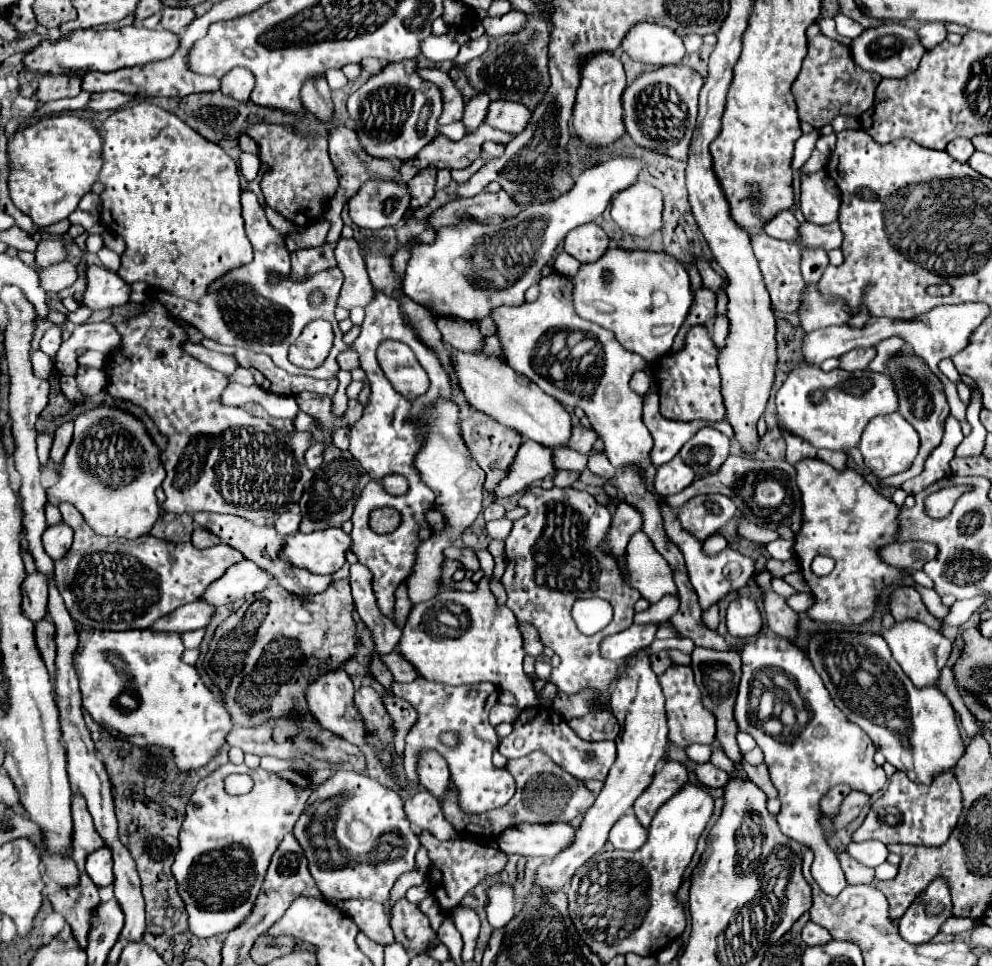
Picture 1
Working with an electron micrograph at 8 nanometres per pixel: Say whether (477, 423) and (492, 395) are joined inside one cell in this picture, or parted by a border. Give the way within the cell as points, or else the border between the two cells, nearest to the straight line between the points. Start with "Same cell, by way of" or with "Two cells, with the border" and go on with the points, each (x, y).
Two cells, with the border (472, 410), (486, 414), (486, 416), (496, 420), (498, 424), (517, 431), (523, 439)

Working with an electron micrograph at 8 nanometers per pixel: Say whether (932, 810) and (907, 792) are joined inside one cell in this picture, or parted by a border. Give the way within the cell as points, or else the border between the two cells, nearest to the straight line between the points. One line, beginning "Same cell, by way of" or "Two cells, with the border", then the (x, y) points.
Same cell, by way of (930, 805)

